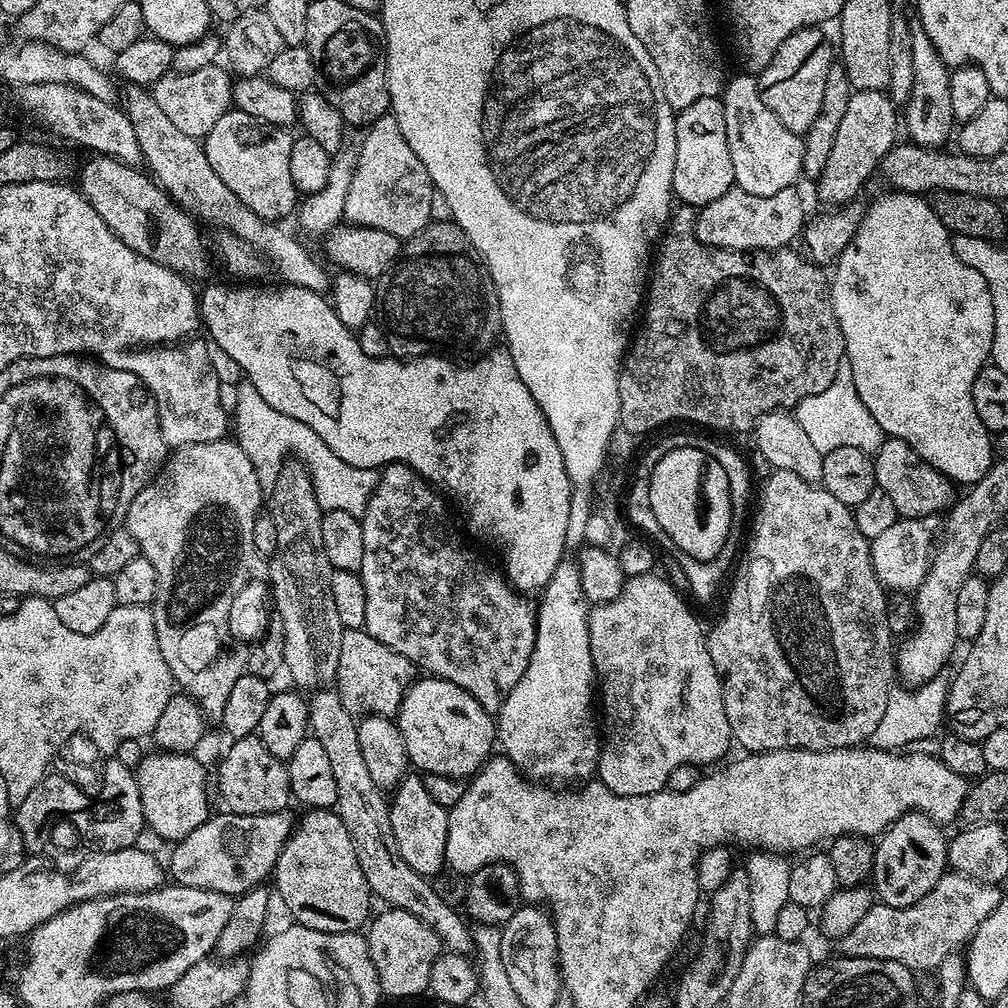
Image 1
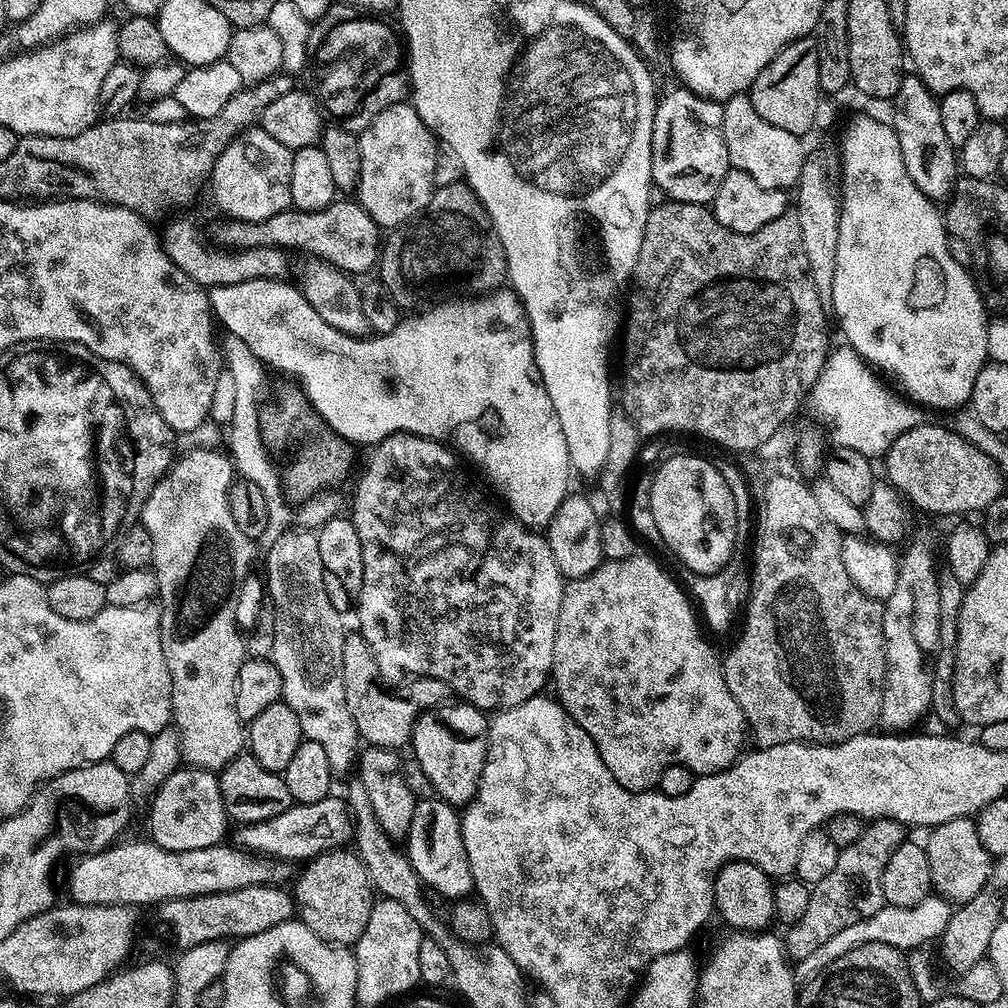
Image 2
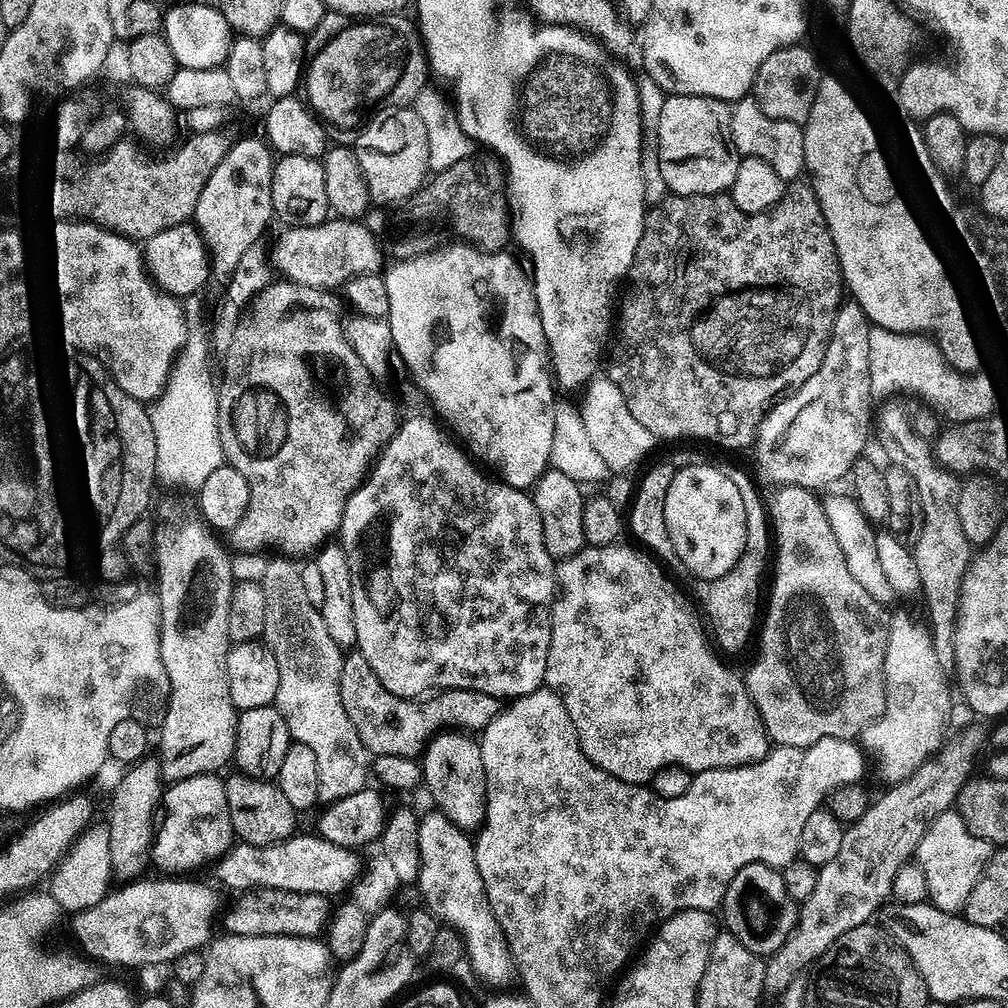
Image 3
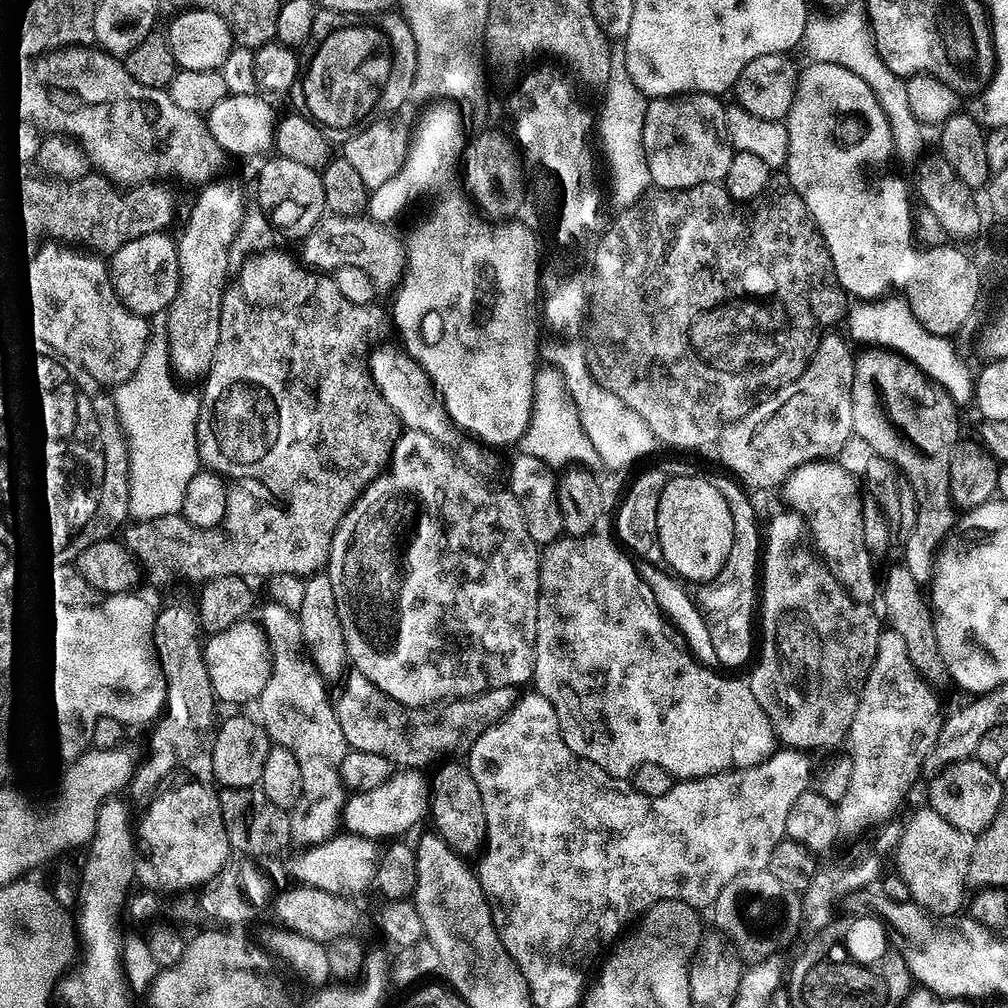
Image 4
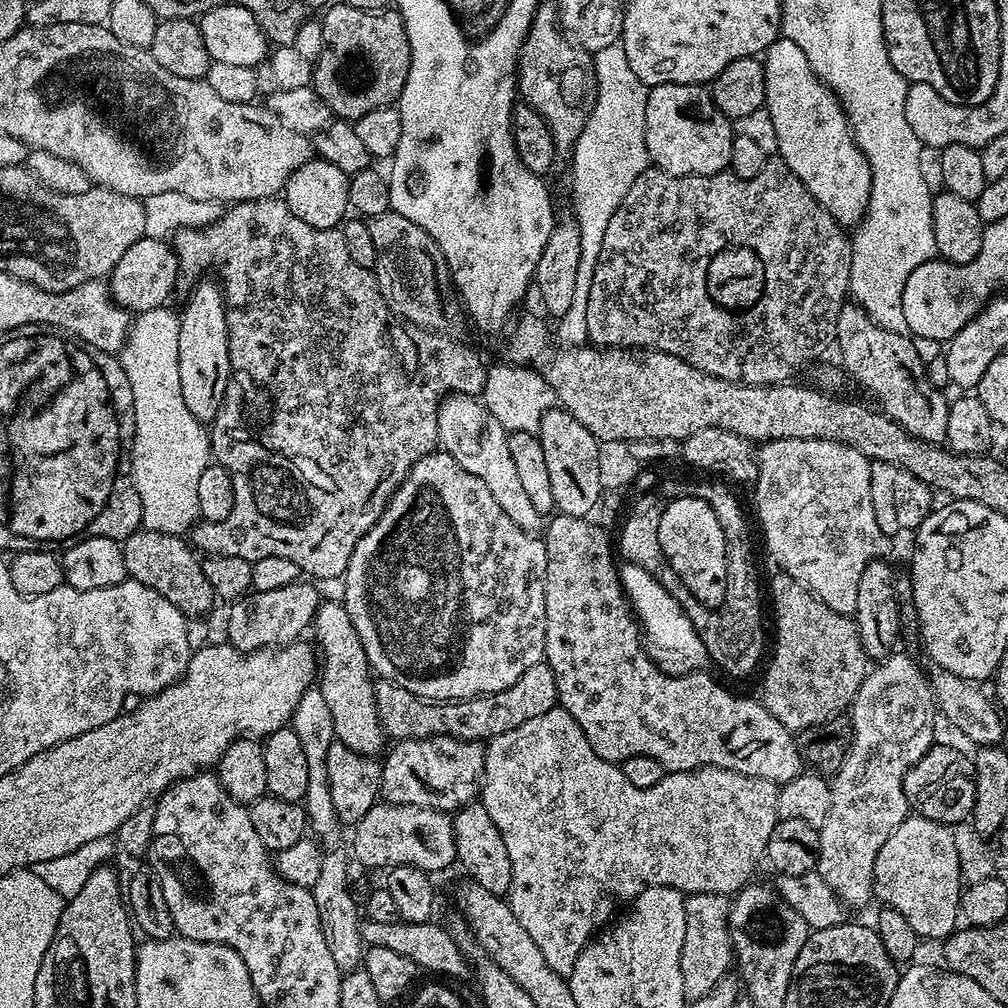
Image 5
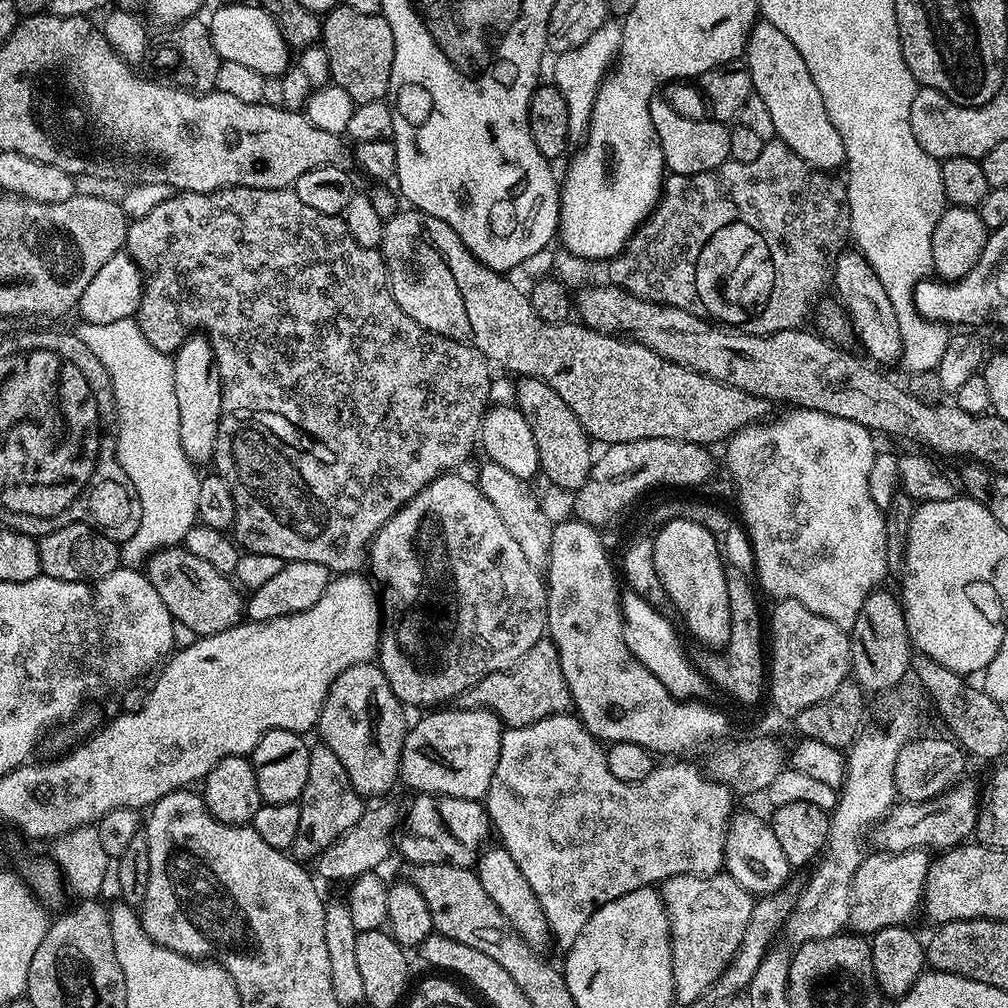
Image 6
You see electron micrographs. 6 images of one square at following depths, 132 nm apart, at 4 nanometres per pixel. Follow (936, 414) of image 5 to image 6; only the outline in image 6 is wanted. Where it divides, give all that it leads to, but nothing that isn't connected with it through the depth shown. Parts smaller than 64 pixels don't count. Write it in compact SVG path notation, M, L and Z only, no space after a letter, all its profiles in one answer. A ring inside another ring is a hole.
M845 250L840 253L836 268L832 271L832 284L835 295L847 312L855 339L865 348L867 359L877 365L892 364L901 359L904 347L898 330L898 314L894 314L894 305L886 298L886 289L878 282L878 274L858 250Z

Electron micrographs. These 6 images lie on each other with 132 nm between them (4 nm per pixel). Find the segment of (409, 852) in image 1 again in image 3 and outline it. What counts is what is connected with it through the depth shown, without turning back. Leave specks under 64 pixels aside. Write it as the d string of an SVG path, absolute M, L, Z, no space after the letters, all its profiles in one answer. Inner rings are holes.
M432 810L429 816L420 816L418 850L418 889L428 903L425 904L427 911L462 935L467 963L472 963L478 975L496 984L494 986L507 985L504 983L514 976L512 955L508 953L508 943L494 918L494 910L490 910L488 905L486 890L482 886L482 874L478 874L473 837L465 829L450 822L450 818L443 816L439 810Z

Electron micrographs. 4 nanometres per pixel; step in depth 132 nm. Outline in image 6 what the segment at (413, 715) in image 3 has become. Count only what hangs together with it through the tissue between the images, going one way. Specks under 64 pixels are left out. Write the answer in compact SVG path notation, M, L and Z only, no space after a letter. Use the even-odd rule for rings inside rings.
M551 639L538 641L507 672L495 672L470 686L458 698L461 708L486 708L509 728L530 726L542 718L563 716L572 708L572 695L562 674L562 662Z

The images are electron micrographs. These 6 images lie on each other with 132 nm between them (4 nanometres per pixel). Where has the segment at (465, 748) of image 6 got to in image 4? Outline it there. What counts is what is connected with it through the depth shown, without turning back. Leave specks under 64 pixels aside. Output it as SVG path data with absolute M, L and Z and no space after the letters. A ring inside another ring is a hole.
M396 770L386 782L382 782L382 786L374 786L374 790L366 790L349 795L344 802L343 811L343 827L349 833L358 836L367 836L369 839L379 839L380 836L396 836L392 838L400 838L403 832L411 830L415 824L420 824L430 812L430 780L425 773L420 770Z

